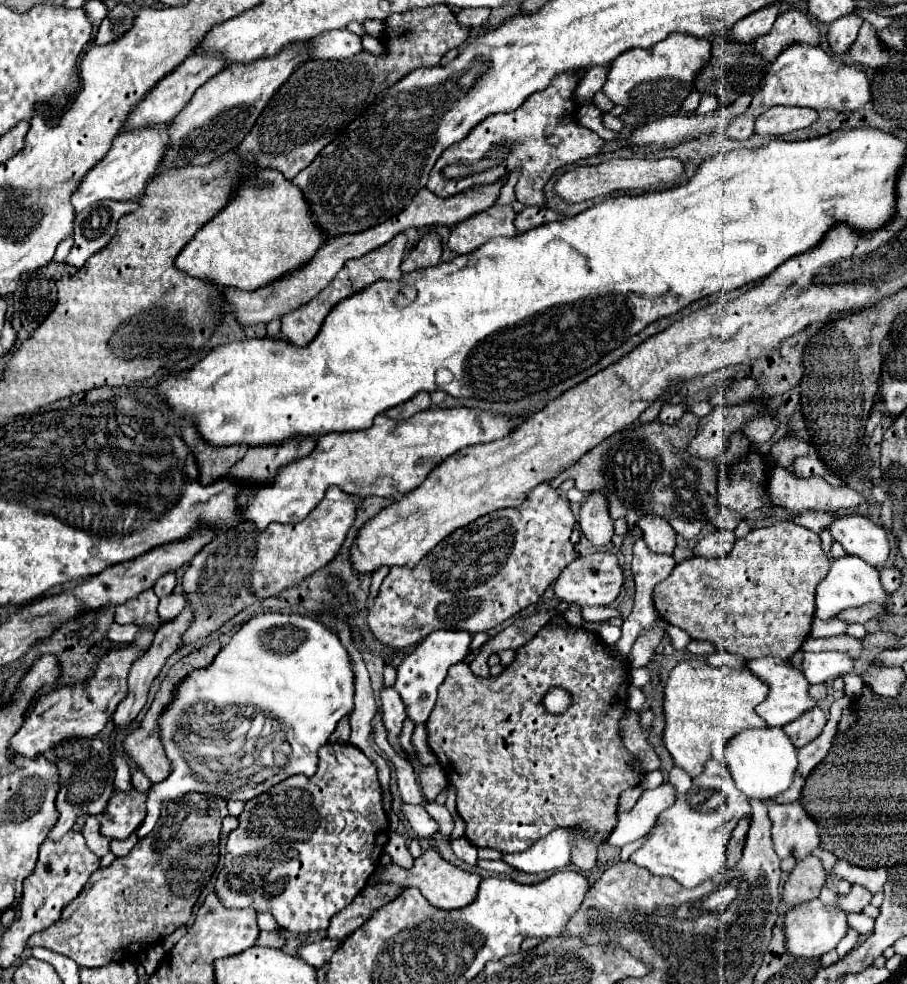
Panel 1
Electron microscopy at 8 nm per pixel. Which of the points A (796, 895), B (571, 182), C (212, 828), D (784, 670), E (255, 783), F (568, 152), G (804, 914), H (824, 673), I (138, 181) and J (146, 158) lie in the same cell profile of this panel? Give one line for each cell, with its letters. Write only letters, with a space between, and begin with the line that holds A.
A
B
C
D
E
F
G
H
I J

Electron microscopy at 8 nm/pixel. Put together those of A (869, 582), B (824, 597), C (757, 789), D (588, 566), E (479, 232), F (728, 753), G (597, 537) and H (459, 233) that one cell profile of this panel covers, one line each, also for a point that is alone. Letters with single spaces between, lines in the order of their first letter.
A B
C F
D
E H
G

